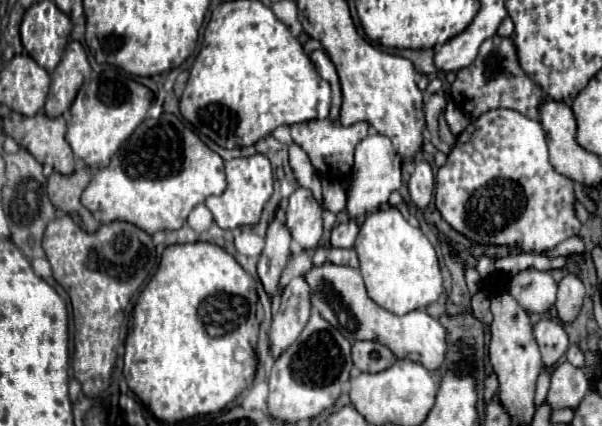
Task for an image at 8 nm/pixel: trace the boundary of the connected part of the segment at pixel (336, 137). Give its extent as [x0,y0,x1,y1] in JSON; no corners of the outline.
[291,50,369,180]

